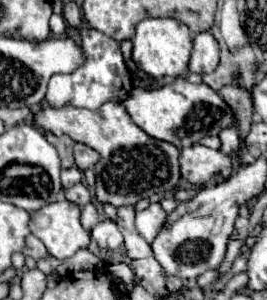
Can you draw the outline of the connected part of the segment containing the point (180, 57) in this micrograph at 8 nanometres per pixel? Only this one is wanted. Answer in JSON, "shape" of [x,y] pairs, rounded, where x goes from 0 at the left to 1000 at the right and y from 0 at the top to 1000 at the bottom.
{"shape":[[[629,57],[532,63],[509,83],[509,117],[502,117],[494,143],[502,143],[494,197],[517,217],[517,230],[532,230],[554,257],[659,263],[674,250],[689,250],[712,177],[719,177],[719,110],[689,77],[674,77],[659,63],[629,63]]]}

